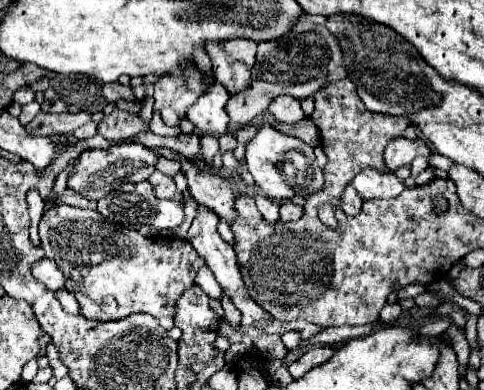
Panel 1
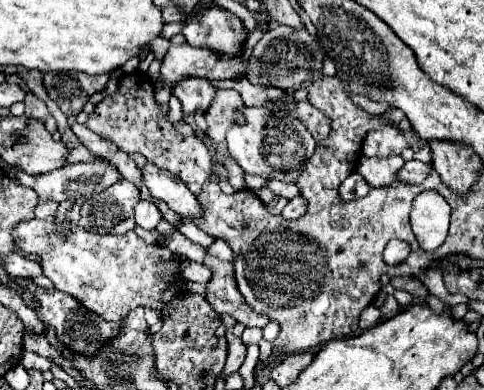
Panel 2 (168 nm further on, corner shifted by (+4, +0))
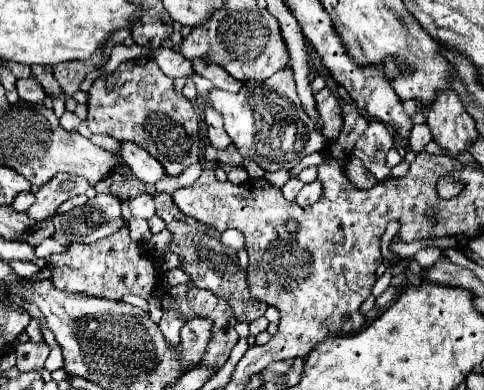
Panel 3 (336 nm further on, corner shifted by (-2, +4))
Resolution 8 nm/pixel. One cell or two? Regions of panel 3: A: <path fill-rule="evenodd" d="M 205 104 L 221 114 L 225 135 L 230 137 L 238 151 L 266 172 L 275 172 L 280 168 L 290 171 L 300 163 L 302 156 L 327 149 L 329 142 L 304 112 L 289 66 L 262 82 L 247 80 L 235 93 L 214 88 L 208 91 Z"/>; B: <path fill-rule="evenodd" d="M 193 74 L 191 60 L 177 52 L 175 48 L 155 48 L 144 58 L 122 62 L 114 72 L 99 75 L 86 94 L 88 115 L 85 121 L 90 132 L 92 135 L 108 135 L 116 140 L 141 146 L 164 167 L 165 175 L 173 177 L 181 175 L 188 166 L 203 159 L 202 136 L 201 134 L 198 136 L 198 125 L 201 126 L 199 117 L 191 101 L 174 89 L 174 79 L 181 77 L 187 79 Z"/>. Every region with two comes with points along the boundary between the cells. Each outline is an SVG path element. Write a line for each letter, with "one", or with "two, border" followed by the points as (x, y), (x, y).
A: one
B: two, border (148, 55), (165, 75), (173, 79)

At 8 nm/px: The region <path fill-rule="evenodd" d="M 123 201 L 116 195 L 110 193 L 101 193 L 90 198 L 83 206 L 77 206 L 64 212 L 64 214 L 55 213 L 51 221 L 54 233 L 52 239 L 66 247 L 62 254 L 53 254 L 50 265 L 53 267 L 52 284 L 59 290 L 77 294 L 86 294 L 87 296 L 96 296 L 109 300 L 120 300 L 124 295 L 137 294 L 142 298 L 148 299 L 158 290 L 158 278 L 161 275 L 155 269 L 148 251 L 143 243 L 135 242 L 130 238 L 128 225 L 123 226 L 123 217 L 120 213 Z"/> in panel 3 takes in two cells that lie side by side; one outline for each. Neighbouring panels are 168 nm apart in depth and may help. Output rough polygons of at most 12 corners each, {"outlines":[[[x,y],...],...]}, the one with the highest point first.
{"outlines":[[[101,193],[51,218],[50,238],[67,247],[123,227],[122,203]],[[128,225],[53,254],[59,290],[148,299],[161,275]]]}

